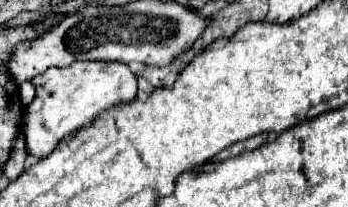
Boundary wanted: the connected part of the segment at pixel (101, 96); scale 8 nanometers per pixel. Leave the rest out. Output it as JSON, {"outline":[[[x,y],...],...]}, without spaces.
{"outline":[[[74,62],[68,68],[52,68],[46,70],[46,74],[40,74],[32,80],[36,84],[36,98],[28,106],[26,120],[24,120],[24,136],[26,136],[26,148],[28,154],[34,156],[48,156],[66,136],[76,134],[90,122],[94,122],[104,110],[110,110],[114,106],[130,104],[136,98],[138,92],[138,78],[130,70],[128,64],[122,62]]]}

